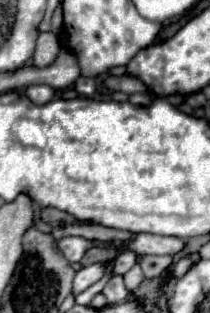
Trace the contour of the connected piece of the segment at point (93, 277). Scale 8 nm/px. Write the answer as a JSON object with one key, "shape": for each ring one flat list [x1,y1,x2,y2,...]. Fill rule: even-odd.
{"shape":[[92,264,82,268,80,272,76,272,74,276,74,284,72,284,72,294,78,296,80,292,84,292,86,288,90,288,92,284,96,284,102,278,102,264]]}

